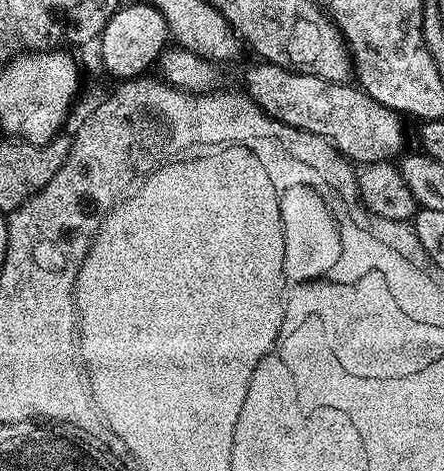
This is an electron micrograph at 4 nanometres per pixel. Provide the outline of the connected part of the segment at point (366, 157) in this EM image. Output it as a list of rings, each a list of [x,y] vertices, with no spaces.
[[[269,63],[256,64],[246,73],[245,92],[265,113],[273,114],[283,124],[325,137],[343,157],[354,163],[384,161],[403,152],[401,149],[406,145],[403,114],[376,103],[357,84],[293,73]]]

